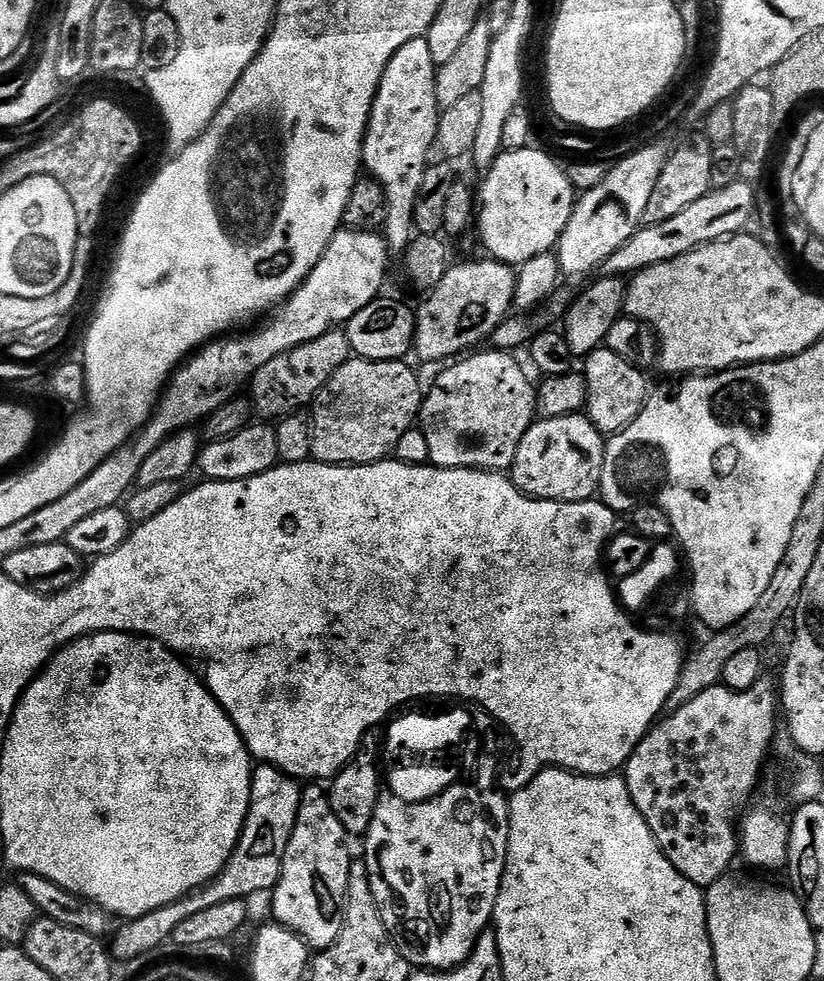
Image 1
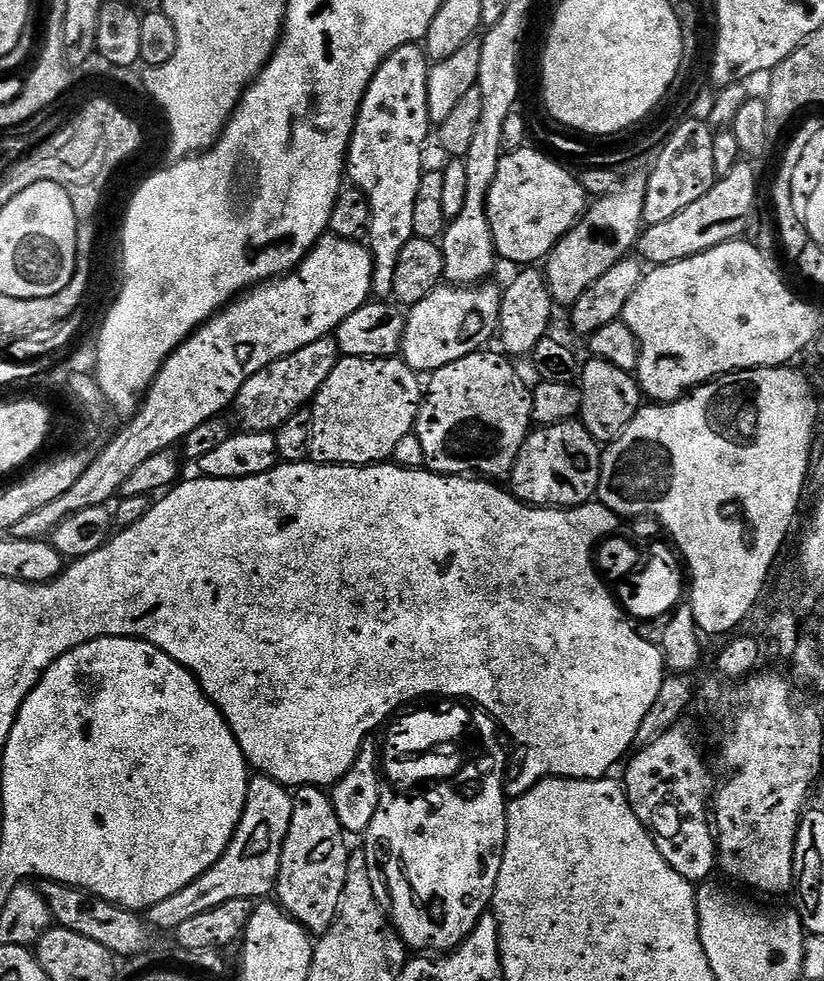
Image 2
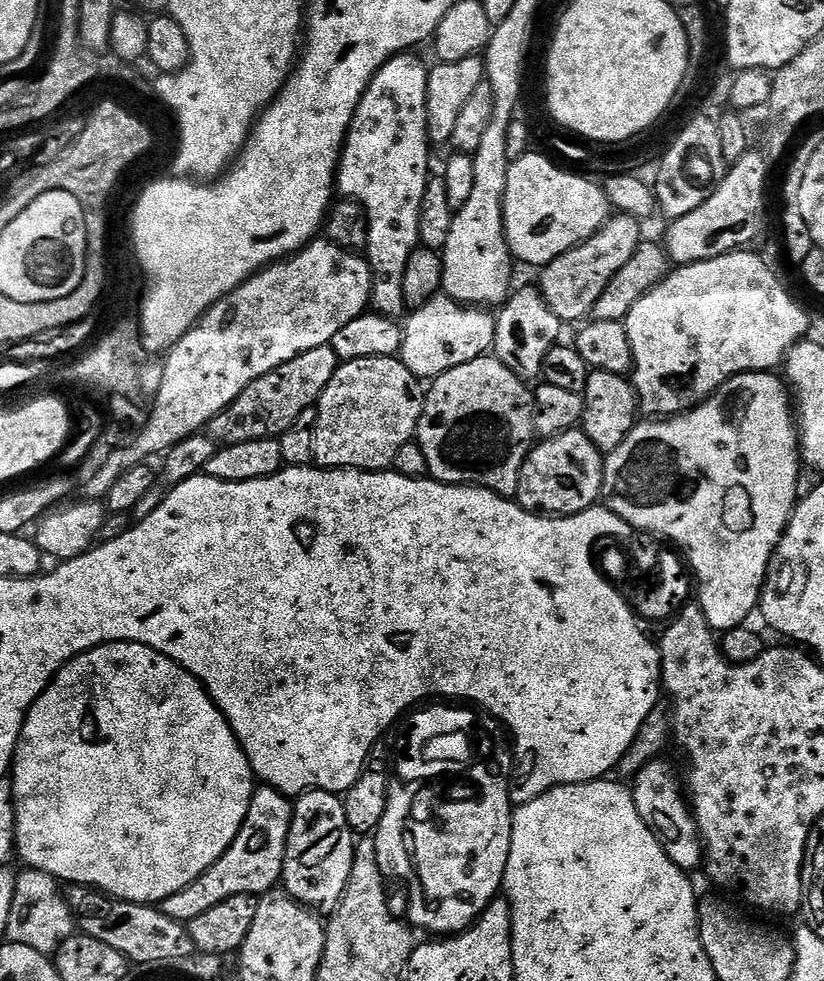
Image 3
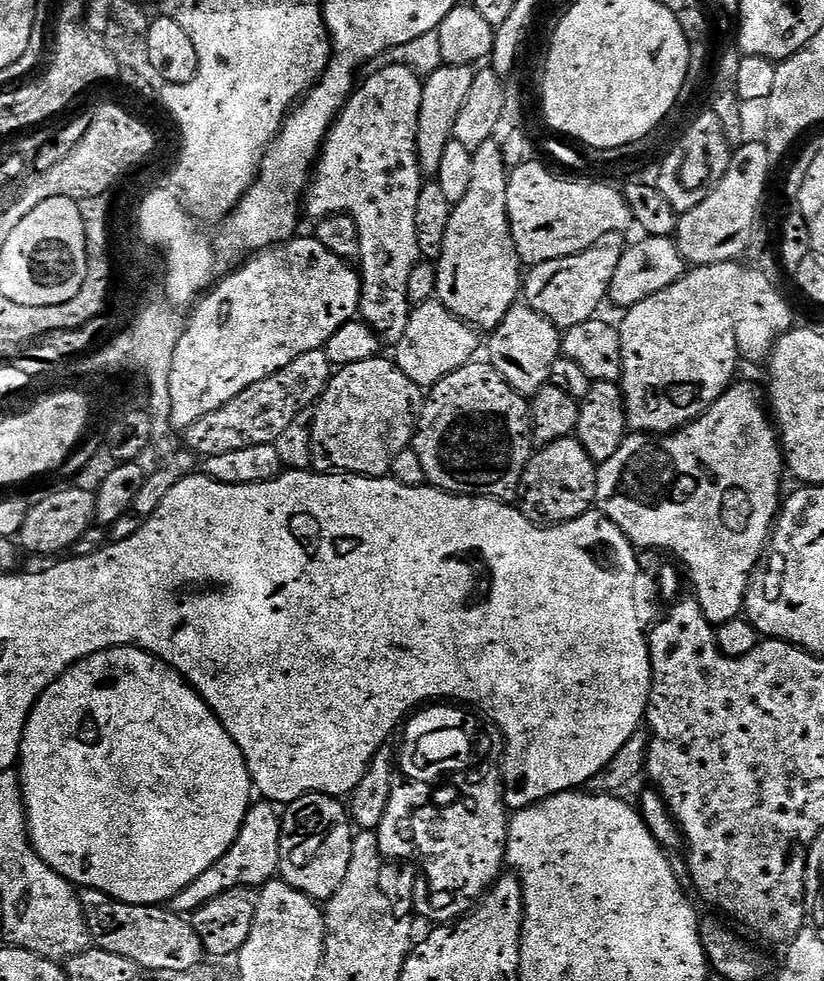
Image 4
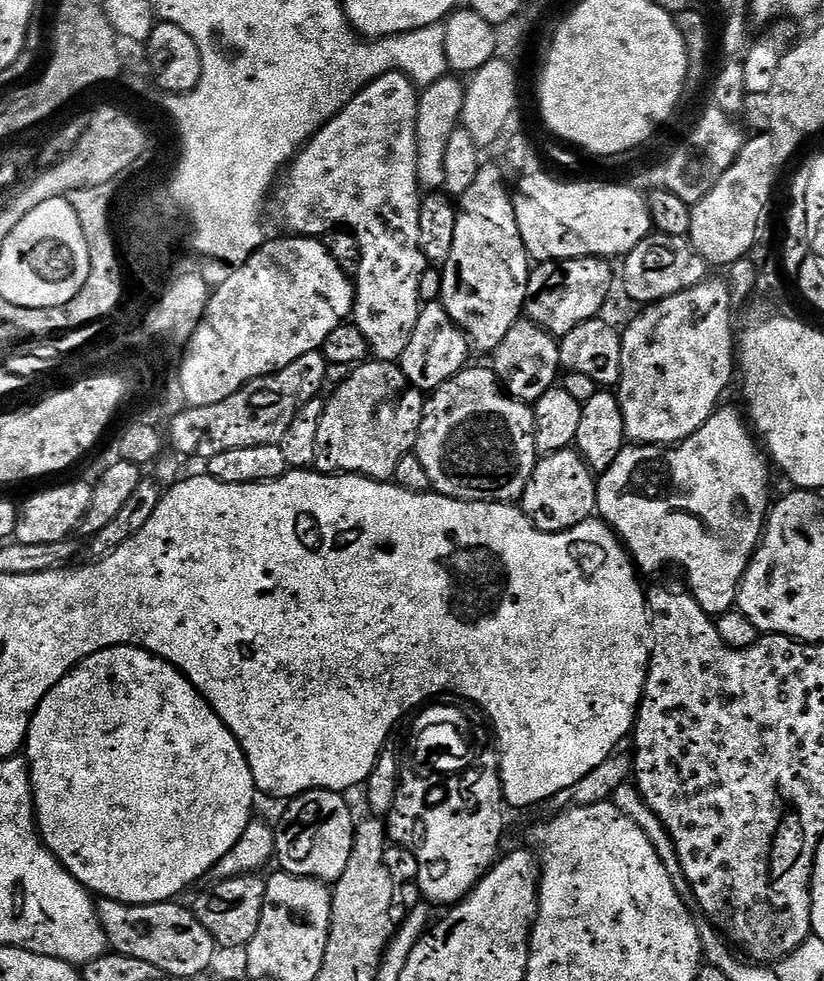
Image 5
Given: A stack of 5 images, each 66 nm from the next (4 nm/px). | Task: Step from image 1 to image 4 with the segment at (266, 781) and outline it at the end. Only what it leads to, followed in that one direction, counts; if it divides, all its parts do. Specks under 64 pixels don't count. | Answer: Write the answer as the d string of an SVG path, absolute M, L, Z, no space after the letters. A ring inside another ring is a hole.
M256 802L249 808L246 818L240 827L238 838L233 842L231 850L221 860L214 862L206 874L199 876L186 890L174 894L170 901L173 912L191 914L198 911L210 898L218 898L231 888L259 889L277 875L280 866L280 826L281 813L277 805L271 802Z

